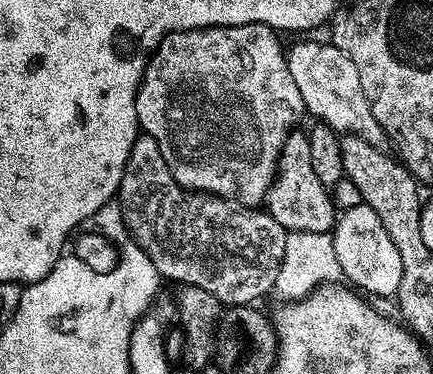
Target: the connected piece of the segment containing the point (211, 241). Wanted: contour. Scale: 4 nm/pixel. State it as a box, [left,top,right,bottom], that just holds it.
[117,135,286,306]

